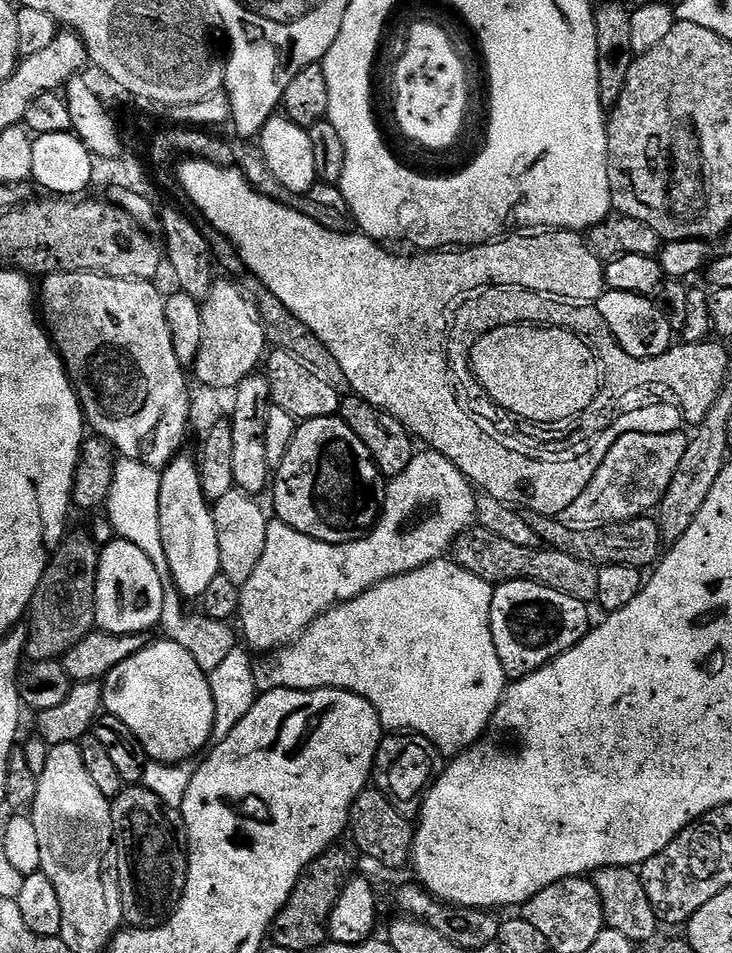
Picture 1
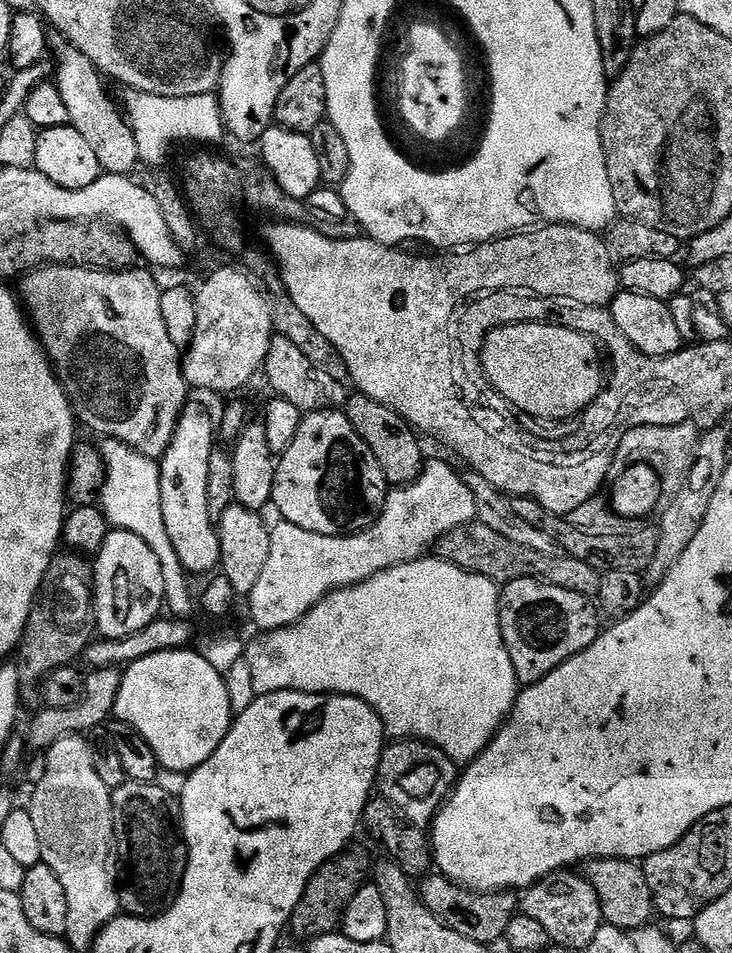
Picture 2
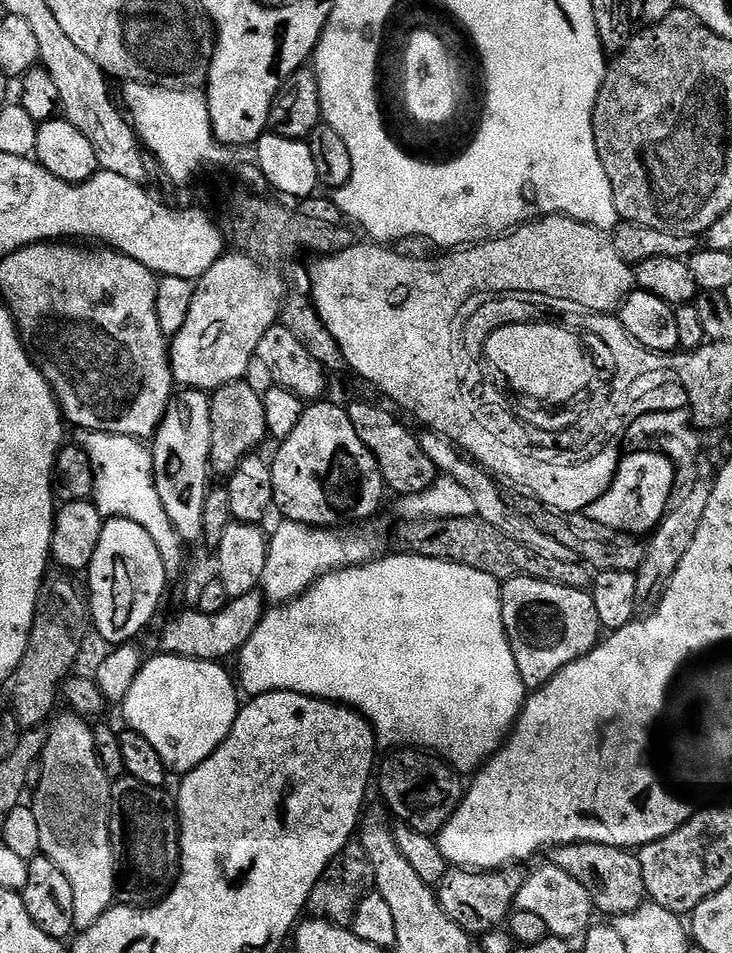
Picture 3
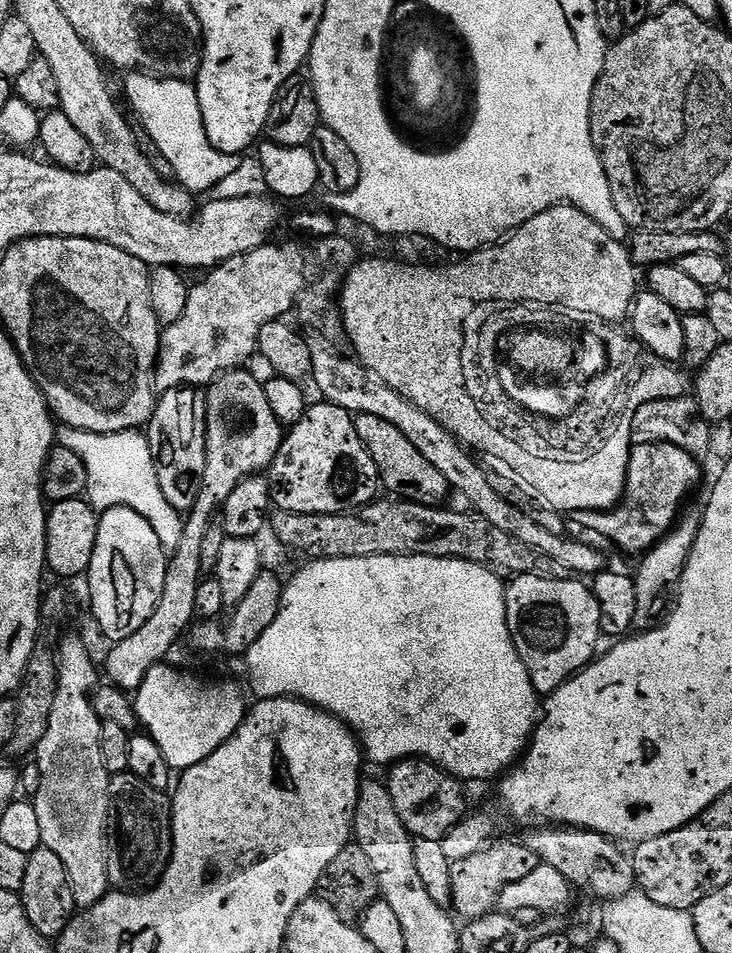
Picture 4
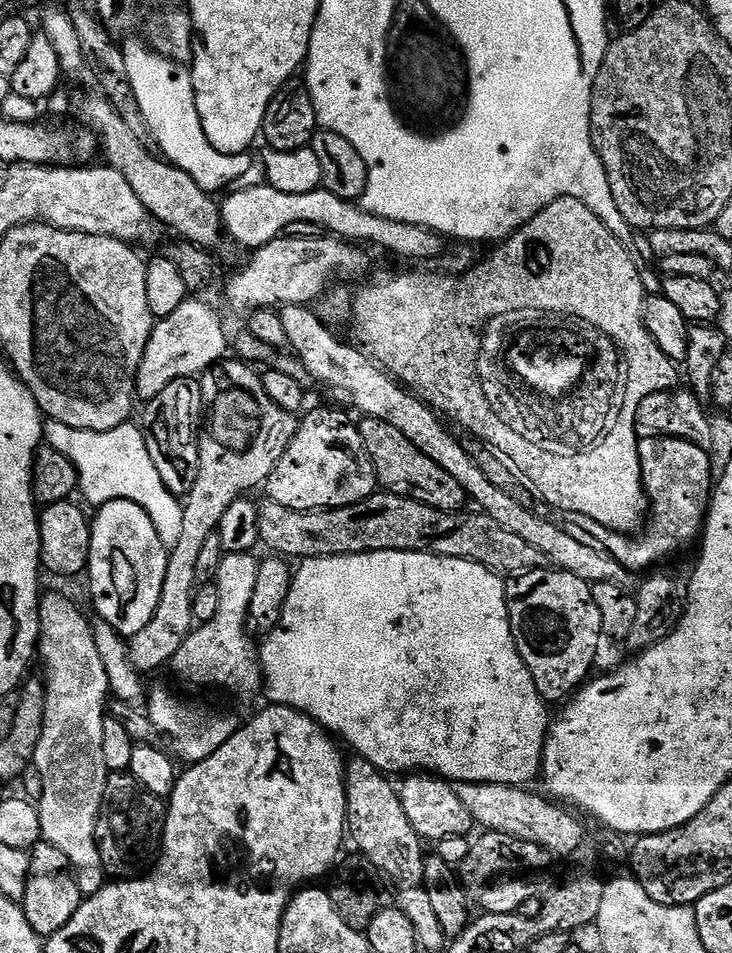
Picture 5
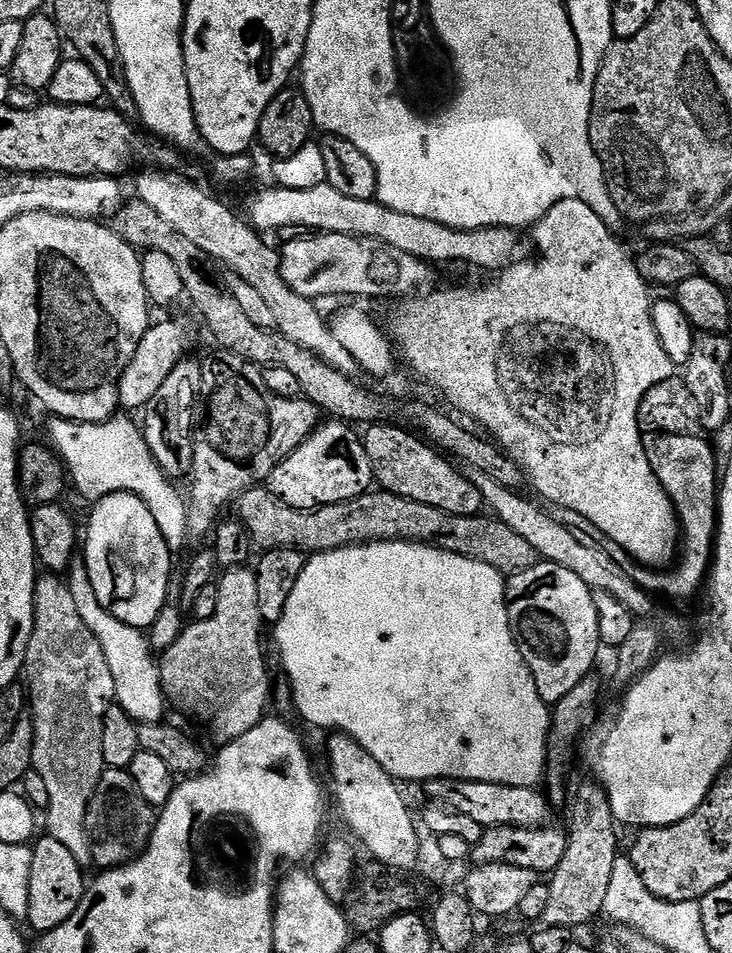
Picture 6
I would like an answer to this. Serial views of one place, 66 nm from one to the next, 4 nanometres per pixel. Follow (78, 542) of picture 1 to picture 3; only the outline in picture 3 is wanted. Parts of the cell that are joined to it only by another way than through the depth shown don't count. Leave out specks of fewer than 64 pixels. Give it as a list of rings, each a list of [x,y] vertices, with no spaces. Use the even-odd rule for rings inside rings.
[[[52,570],[40,583],[40,597],[34,610],[30,642],[10,681],[13,708],[11,711],[28,730],[39,729],[53,719],[57,711],[55,708],[56,700],[58,704],[58,689],[75,669],[72,667],[80,656],[80,647],[88,636],[88,628],[90,632],[89,601],[81,589],[81,593],[76,589],[76,584],[71,578],[73,577],[67,571]]]

